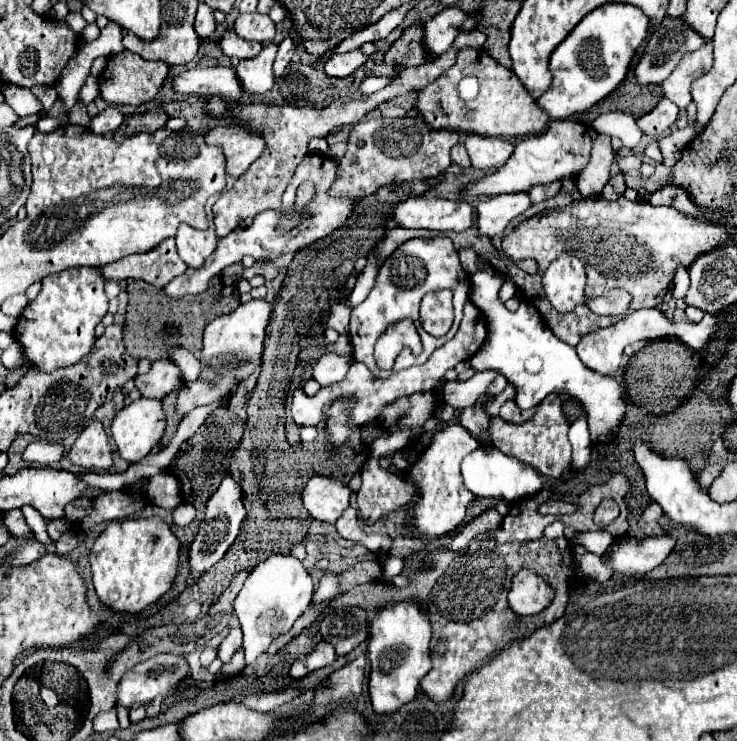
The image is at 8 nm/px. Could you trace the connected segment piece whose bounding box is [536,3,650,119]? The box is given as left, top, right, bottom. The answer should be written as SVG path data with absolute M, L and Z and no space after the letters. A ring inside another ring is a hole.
M606 3L604 7L596 7L596 11L586 15L552 53L548 63L548 69L552 71L552 87L540 95L536 101L538 107L544 109L550 119L564 119L596 105L626 77L634 51L648 35L648 25L650 19L638 7L628 7L628 3Z

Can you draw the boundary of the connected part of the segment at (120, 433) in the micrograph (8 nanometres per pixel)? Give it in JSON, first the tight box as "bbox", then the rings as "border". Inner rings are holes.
{"bbox":[110,397,166,463],"border":[[[144,397],[120,409],[110,423],[116,451],[128,463],[136,463],[146,457],[154,443],[164,435],[164,429],[166,417],[162,401]]]}

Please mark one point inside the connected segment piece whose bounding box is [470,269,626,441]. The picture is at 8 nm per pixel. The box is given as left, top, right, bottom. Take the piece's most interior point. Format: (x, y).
(518, 345)

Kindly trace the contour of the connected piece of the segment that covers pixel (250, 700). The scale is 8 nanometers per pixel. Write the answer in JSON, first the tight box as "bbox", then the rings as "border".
{"bbox":[242,687,298,711],"border":[[[290,687],[286,691],[280,693],[258,693],[258,695],[246,695],[242,699],[242,705],[246,705],[248,709],[256,709],[256,711],[274,711],[278,707],[282,707],[284,703],[288,703],[292,697],[298,695],[298,689]]]}

